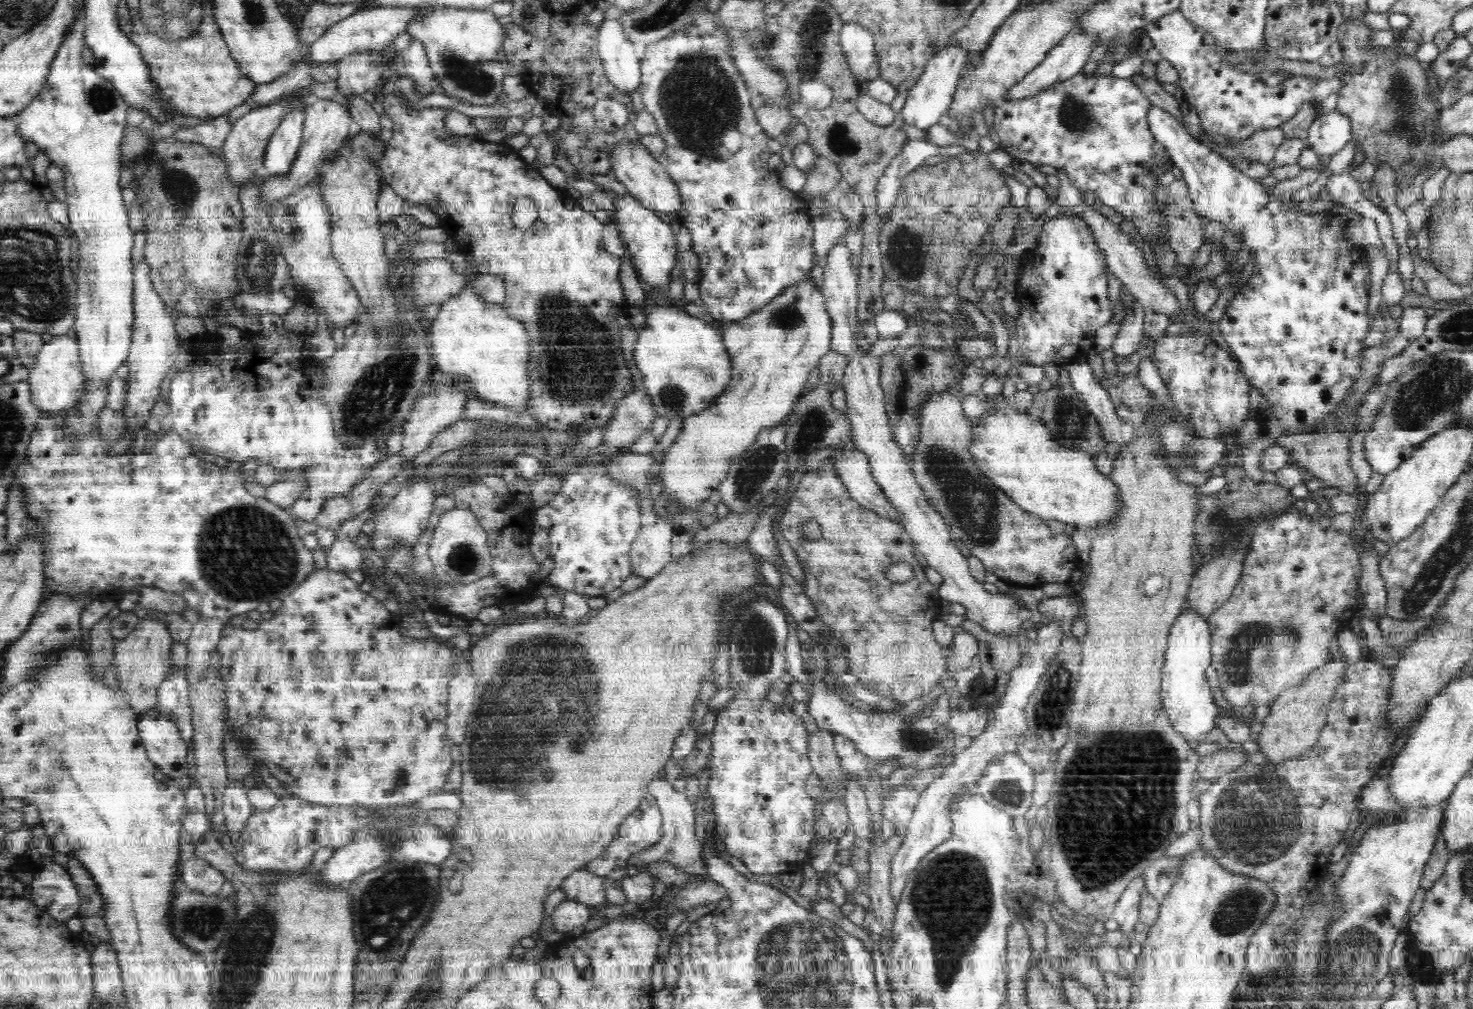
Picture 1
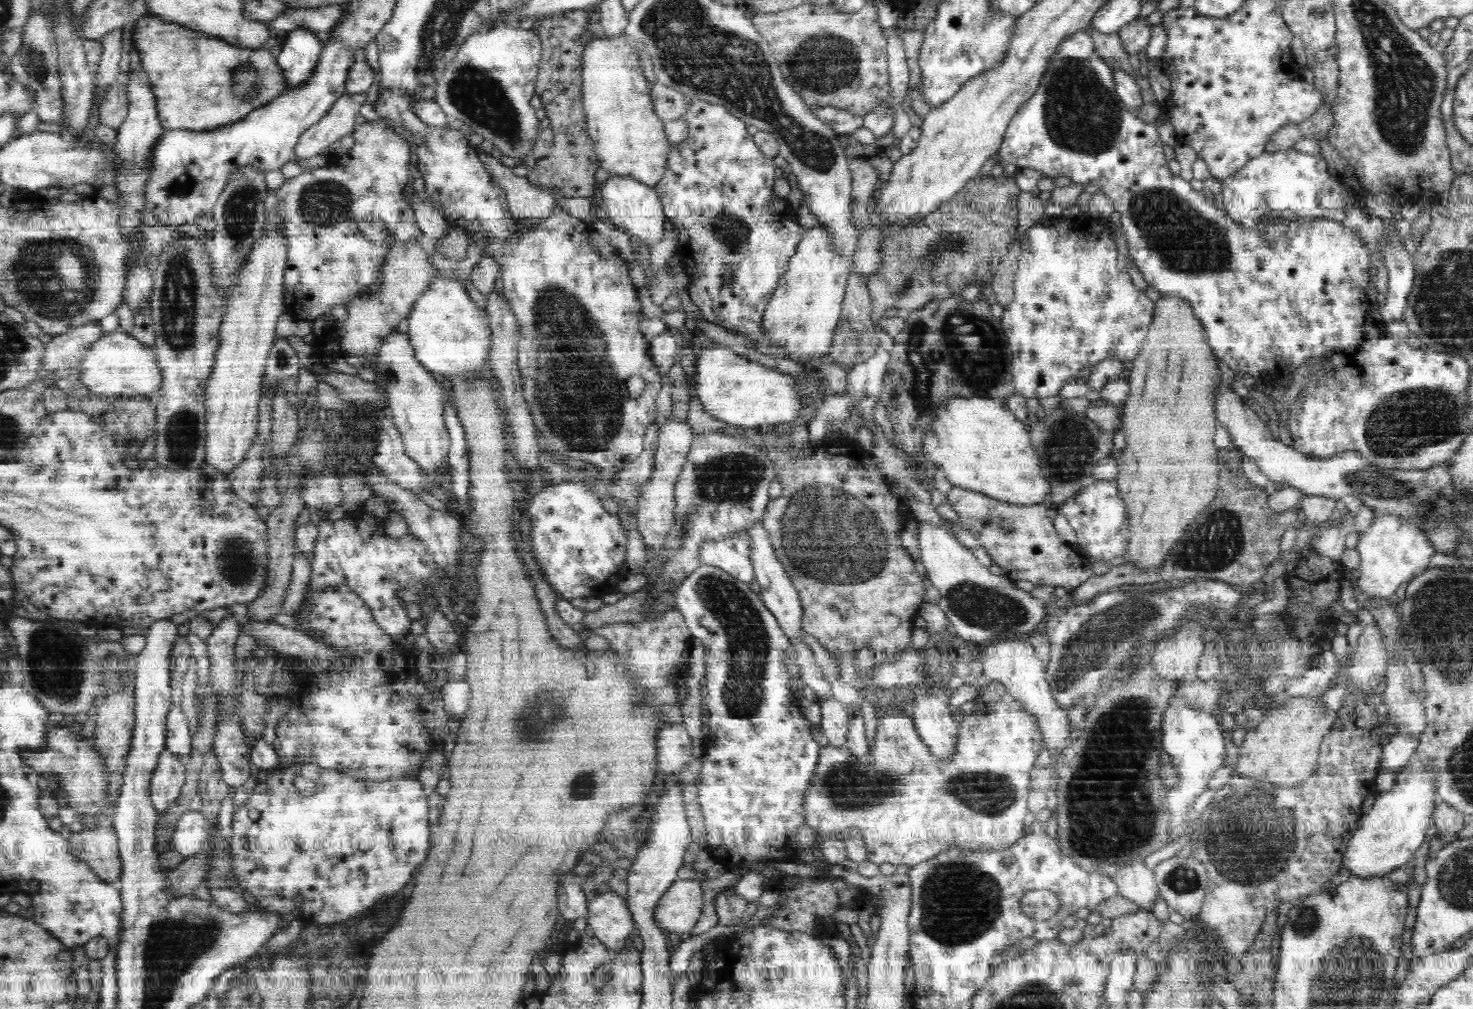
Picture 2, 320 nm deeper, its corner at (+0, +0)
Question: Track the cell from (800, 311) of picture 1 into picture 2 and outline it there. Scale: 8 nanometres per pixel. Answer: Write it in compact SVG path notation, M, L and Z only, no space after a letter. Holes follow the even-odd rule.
M824 228L807 230L776 291L768 300L760 322L761 330L776 346L788 350L792 360L799 362L829 356L850 276L850 258L841 256L832 247L832 236Z

